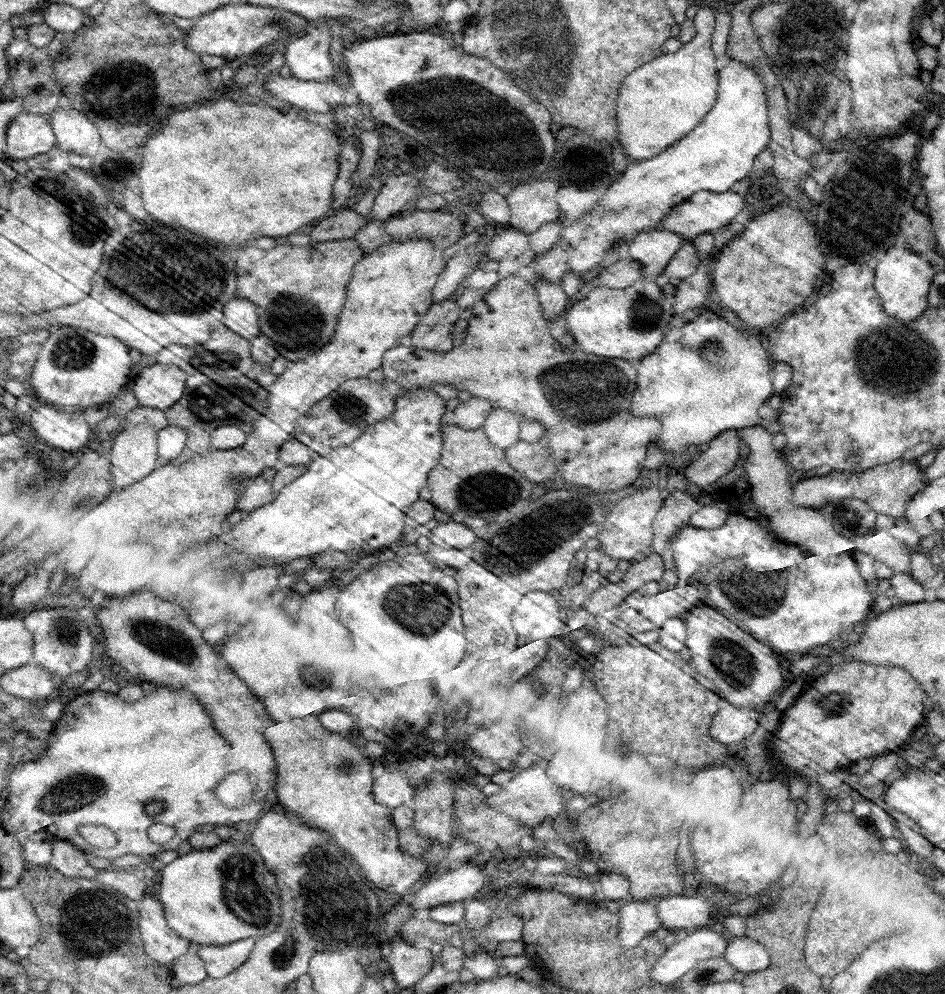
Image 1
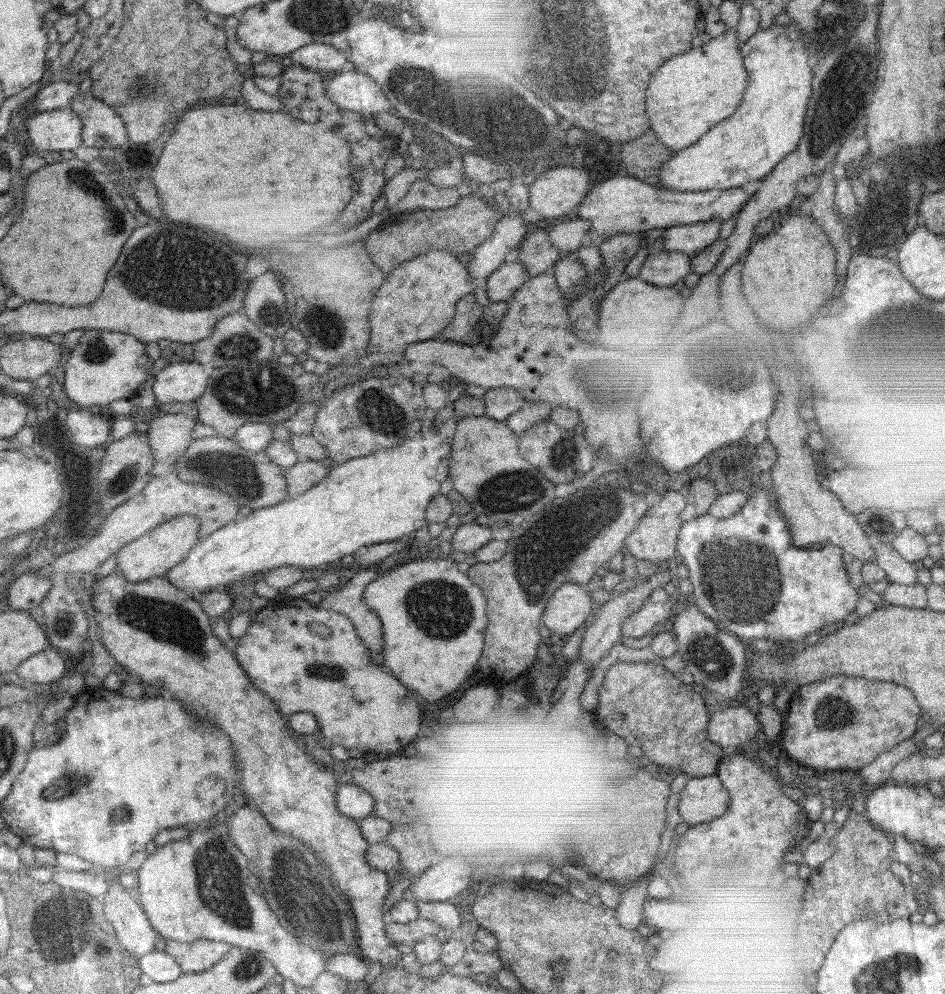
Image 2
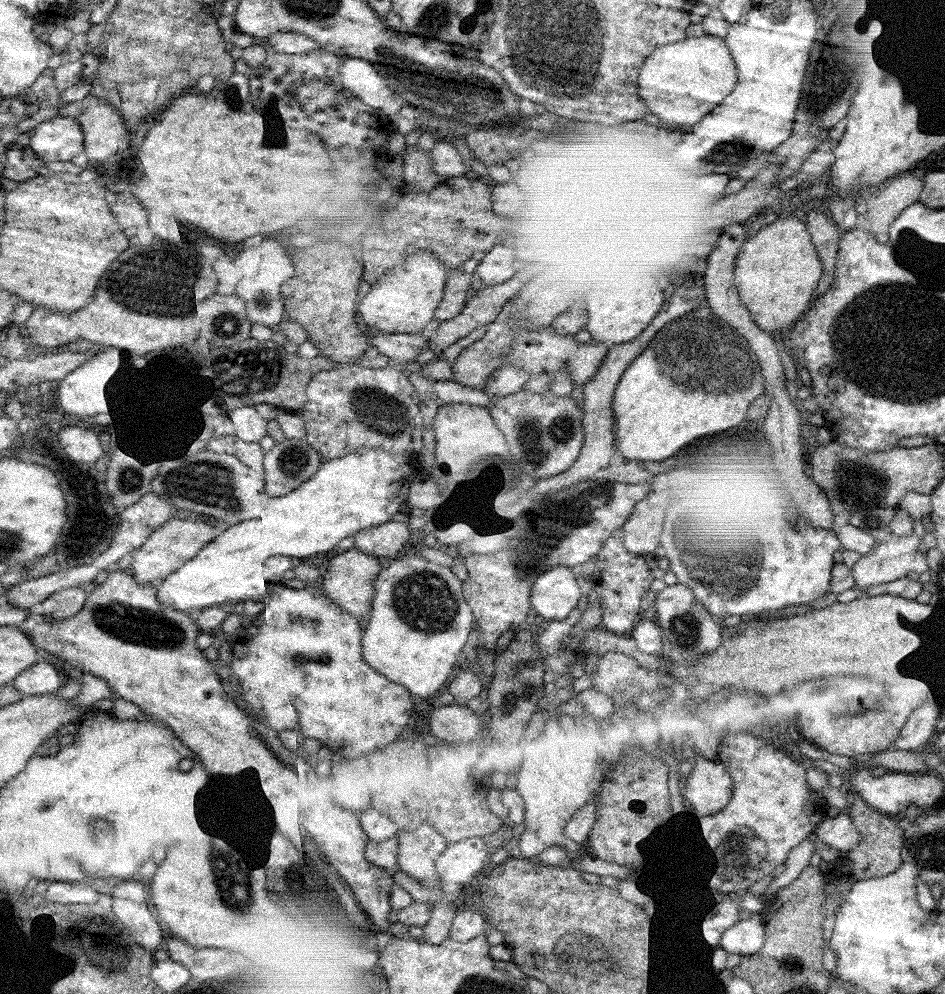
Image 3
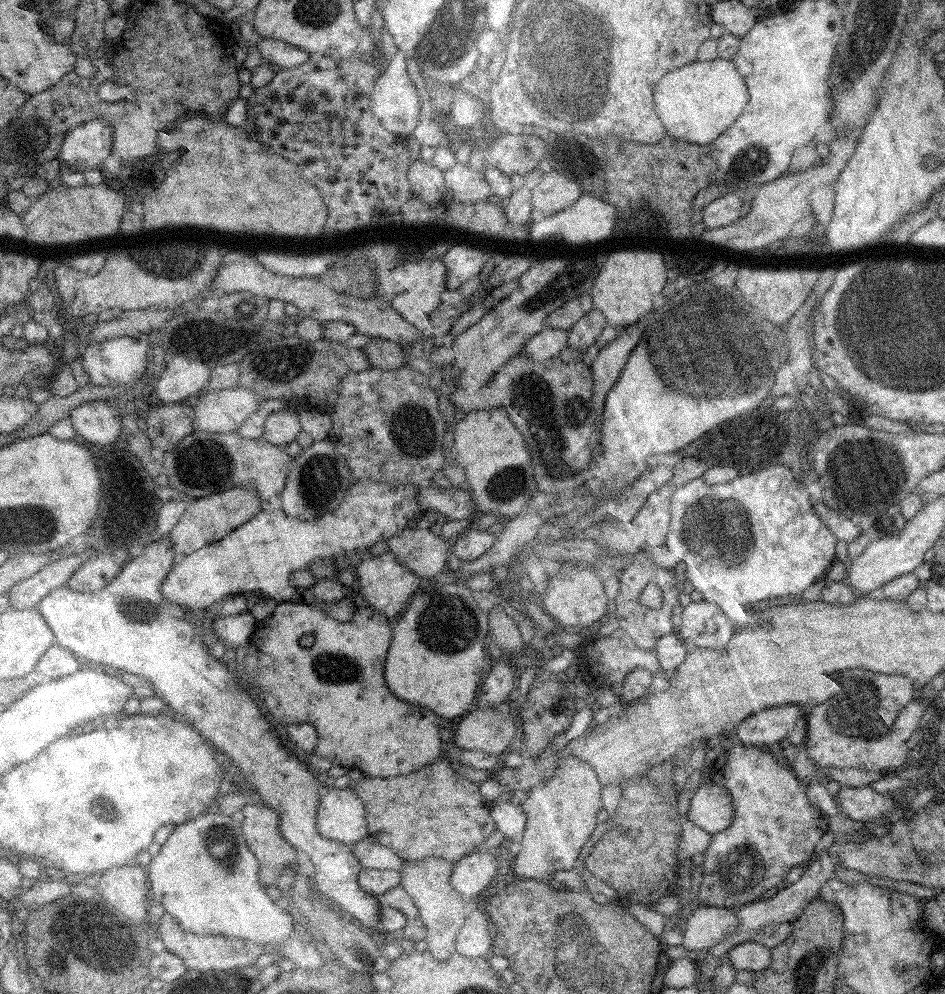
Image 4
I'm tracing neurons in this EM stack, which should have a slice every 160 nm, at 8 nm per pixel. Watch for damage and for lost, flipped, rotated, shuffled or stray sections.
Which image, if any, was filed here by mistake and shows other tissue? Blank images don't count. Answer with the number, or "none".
none

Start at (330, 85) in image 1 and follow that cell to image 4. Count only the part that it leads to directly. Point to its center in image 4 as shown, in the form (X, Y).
(397, 101)

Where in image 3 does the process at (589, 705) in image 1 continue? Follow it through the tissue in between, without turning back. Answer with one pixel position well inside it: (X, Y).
(556, 781)

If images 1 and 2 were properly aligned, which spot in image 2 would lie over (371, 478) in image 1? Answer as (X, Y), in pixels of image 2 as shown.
(394, 476)

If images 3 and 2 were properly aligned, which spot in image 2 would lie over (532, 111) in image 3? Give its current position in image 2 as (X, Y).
(546, 122)

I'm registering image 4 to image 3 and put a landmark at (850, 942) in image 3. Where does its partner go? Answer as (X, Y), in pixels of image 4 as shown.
(852, 961)

